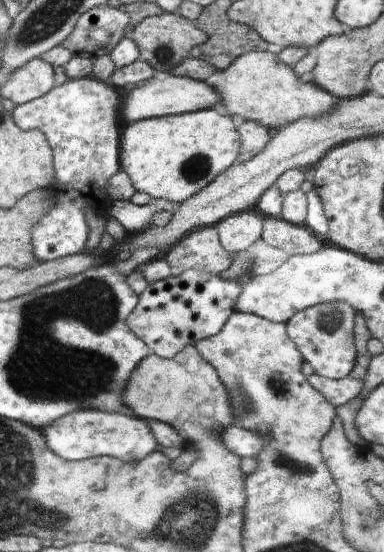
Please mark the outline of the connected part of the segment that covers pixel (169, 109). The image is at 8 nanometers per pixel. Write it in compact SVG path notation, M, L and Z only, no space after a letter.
M171 74L166 75L164 79L153 76L146 83L136 85L136 88L123 93L123 103L120 103L123 114L120 117L126 124L132 125L132 123L144 121L144 119L206 110L214 107L216 103L220 103L220 95L216 93L215 88L208 87L204 81Z

